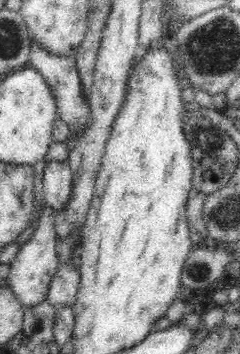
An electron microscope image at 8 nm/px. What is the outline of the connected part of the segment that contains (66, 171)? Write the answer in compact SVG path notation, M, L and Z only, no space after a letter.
M49 160L43 171L43 197L45 204L54 211L62 209L73 190L73 173L69 160Z

